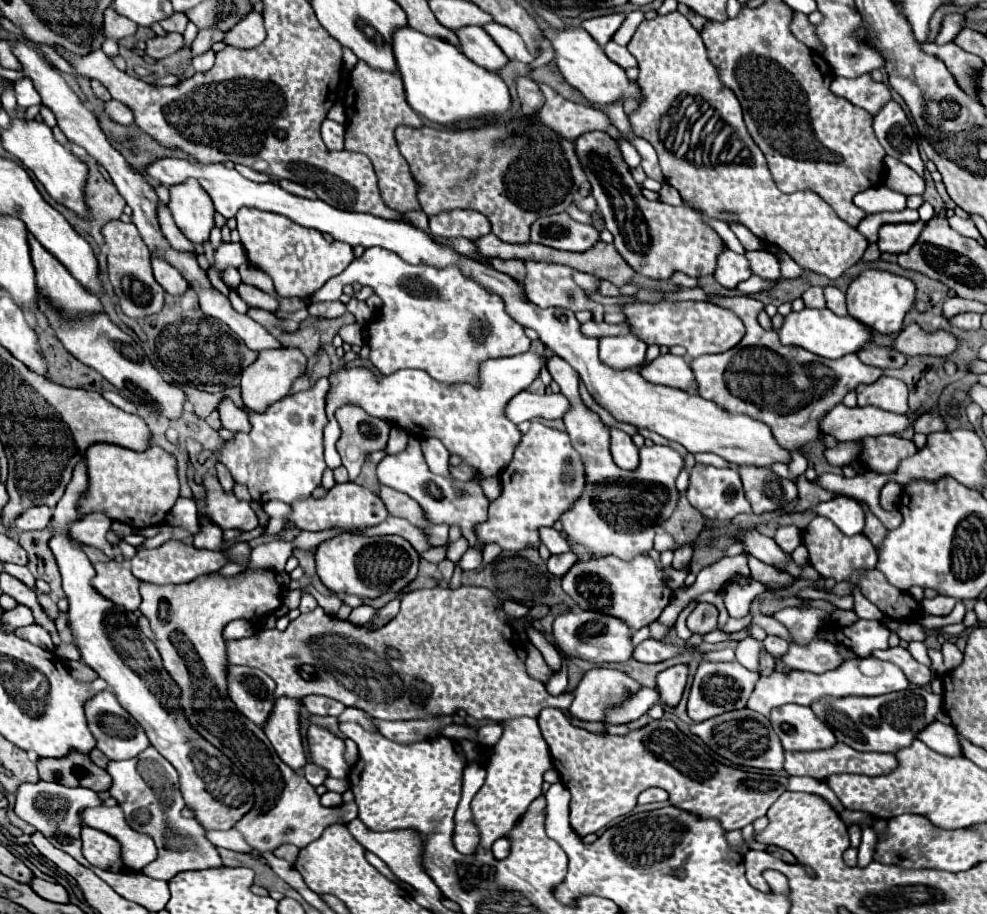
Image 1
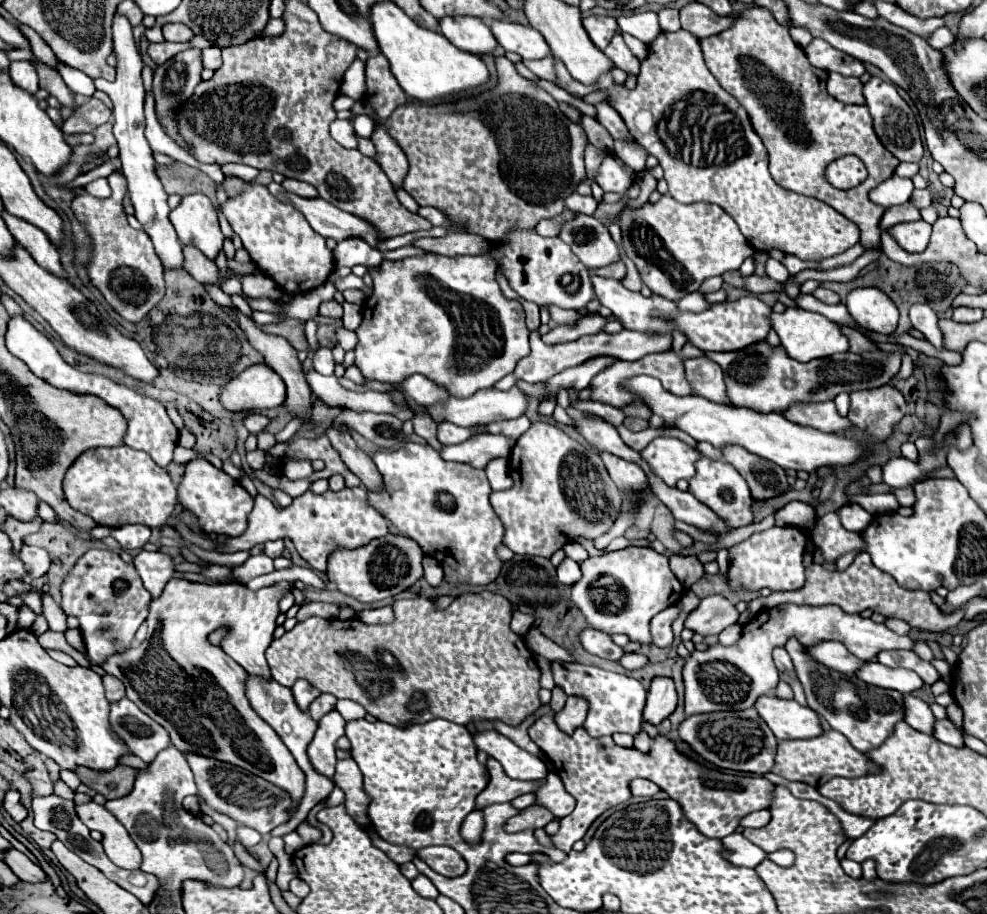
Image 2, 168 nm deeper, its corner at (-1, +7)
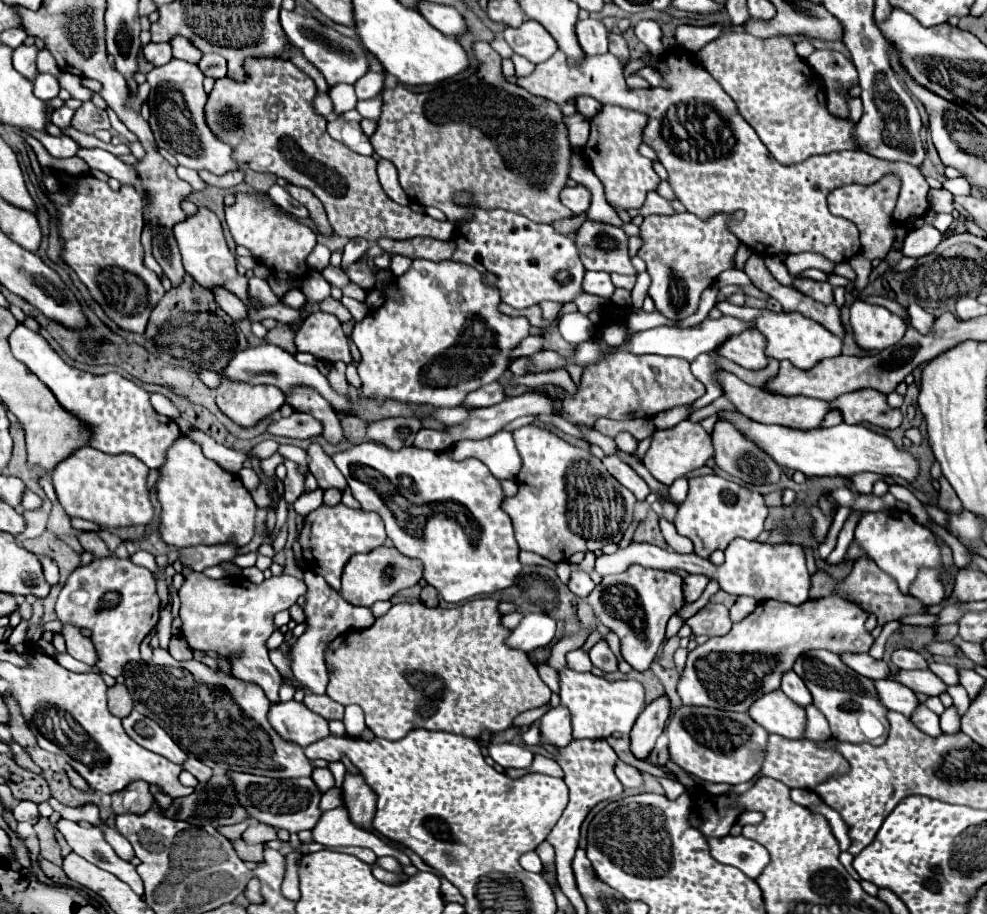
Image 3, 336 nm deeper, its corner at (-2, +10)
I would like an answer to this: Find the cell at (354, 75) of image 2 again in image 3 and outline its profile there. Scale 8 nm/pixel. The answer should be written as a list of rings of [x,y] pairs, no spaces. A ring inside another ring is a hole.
[[[370,71],[368,75],[364,75],[356,85],[356,97],[360,101],[364,99],[374,99],[380,95],[380,91],[384,89],[384,73],[376,73],[376,71]]]

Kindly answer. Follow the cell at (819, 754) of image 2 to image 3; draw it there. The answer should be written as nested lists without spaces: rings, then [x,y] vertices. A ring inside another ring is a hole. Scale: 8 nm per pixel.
[[[768,735],[766,743],[766,757],[764,765],[760,769],[762,777],[772,777],[776,781],[782,781],[788,787],[800,787],[800,789],[814,789],[818,783],[822,783],[826,777],[848,771],[848,763],[840,753],[832,749],[822,749],[816,745],[816,741],[808,739],[784,739],[780,735]]]

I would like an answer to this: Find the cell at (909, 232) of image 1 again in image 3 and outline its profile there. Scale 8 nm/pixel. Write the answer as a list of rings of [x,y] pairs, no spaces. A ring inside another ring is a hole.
[[[924,223],[918,229],[912,229],[904,239],[904,255],[906,257],[926,257],[930,255],[936,245],[942,241],[942,235],[938,229],[934,229],[930,223]]]

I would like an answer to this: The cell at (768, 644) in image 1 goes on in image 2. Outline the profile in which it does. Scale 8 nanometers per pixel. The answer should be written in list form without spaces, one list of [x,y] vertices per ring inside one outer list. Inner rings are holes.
[[[777,646],[777,648],[773,650],[773,660],[775,660],[777,670],[781,670],[781,672],[793,672],[791,656],[789,656],[789,652],[787,652],[783,646]]]

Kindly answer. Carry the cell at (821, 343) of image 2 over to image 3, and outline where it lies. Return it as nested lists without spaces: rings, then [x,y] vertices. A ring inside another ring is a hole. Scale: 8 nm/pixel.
[[[718,305],[718,309],[724,315],[732,315],[738,319],[752,319],[760,325],[760,333],[766,339],[764,353],[768,357],[774,357],[778,361],[788,359],[798,369],[812,369],[816,363],[828,357],[840,355],[842,339],[832,335],[828,329],[824,329],[820,323],[804,317],[802,313],[772,313],[768,309],[752,309],[752,307],[738,307],[738,305]]]

